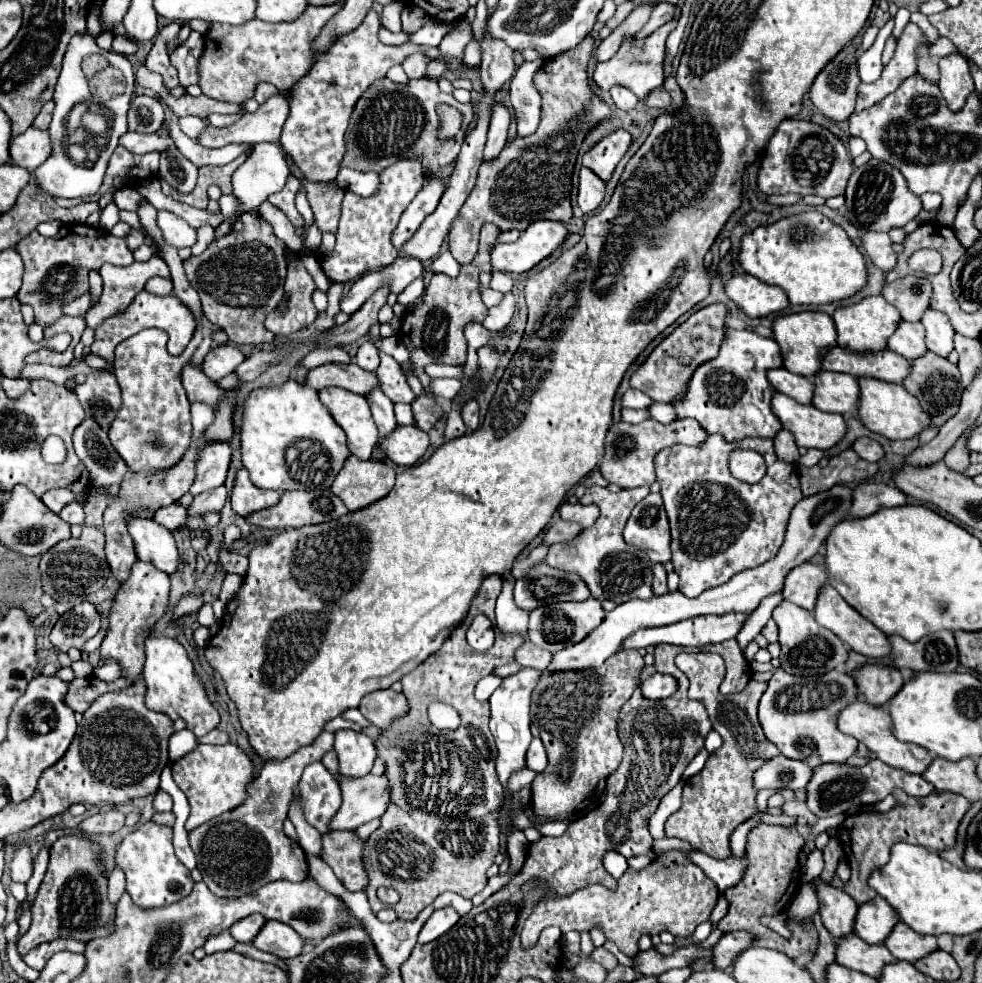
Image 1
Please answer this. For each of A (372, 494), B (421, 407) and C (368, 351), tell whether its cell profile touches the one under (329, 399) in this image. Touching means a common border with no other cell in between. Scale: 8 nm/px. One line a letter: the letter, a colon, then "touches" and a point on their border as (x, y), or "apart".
A: touches (360, 459)
B: apart
C: apart

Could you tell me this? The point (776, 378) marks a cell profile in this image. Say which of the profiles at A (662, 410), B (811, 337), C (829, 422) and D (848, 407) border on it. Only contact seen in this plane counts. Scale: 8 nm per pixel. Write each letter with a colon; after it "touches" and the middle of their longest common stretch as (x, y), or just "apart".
A: apart
B: touches (797, 373)
C: touches (792, 398)
D: touches (814, 391)

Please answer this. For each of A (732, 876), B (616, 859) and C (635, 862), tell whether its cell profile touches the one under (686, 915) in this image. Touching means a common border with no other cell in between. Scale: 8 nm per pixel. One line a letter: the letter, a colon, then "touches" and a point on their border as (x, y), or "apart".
A: touches (709, 878)
B: touches (622, 874)
C: touches (642, 867)

